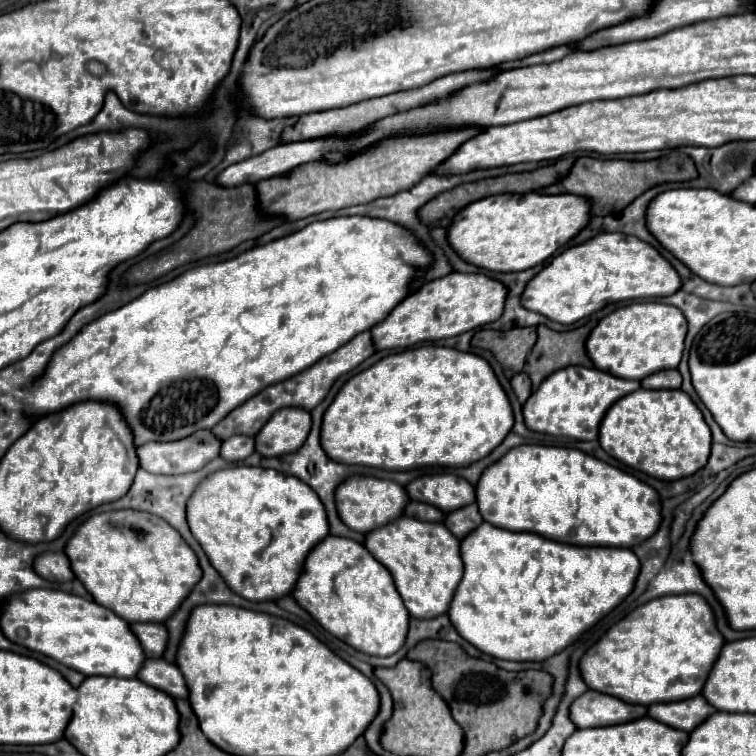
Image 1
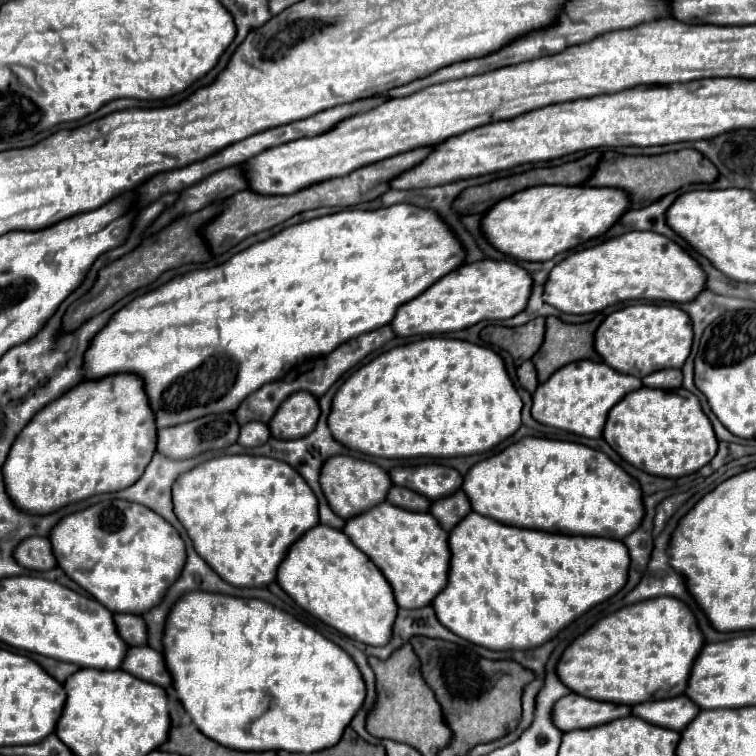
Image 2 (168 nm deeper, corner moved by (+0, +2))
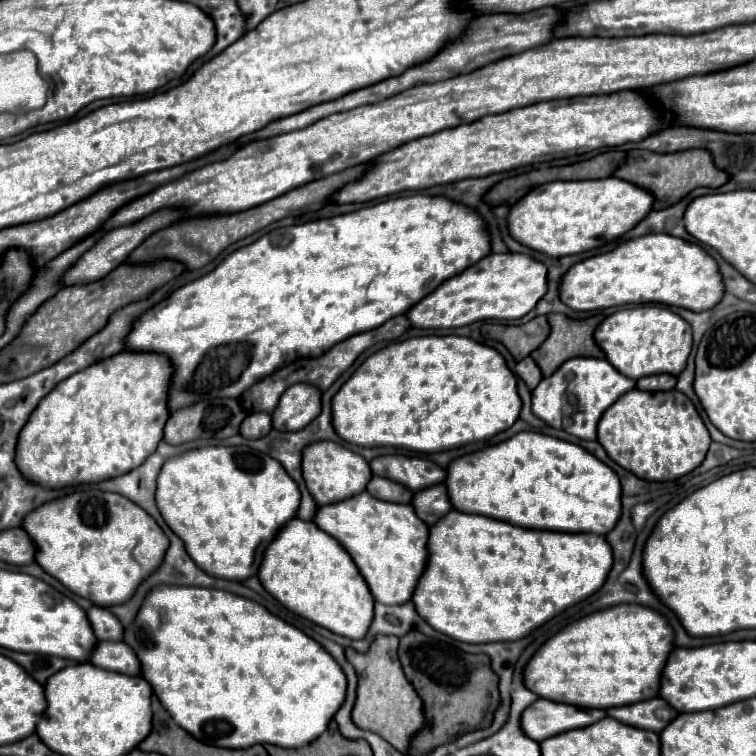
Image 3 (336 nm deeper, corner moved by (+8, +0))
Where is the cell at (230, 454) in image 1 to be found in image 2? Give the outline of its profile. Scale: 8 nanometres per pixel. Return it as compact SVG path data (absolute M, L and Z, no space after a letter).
M250 421L242 425L238 443L242 447L258 447L258 445L264 445L268 439L270 439L270 427L262 421Z

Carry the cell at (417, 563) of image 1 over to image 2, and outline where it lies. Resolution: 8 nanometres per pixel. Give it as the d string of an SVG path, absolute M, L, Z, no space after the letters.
M388 501L360 513L358 517L350 517L342 529L350 541L364 551L370 561L382 571L390 587L394 589L394 597L398 607L404 609L420 609L432 603L438 591L444 589L448 581L448 533L430 517L430 513L414 513L406 509L398 509Z

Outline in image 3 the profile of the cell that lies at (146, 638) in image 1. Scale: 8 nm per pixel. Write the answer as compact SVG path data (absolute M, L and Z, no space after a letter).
M92 607L92 609L88 609L88 619L90 619L92 629L98 635L98 639L122 641L124 627L122 627L122 623L118 623L118 619L114 619L112 611L102 609L102 607Z

